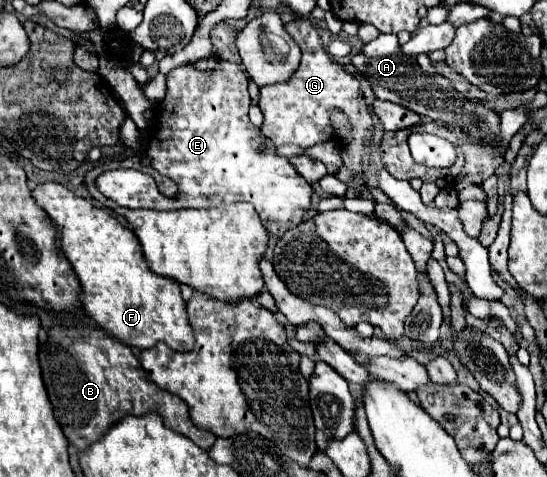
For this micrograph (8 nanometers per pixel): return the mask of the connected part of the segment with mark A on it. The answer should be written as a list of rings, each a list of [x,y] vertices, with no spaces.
[[[378,35],[374,41],[366,43],[358,55],[354,55],[352,65],[364,79],[370,83],[374,95],[378,99],[386,99],[392,103],[398,103],[426,119],[432,119],[436,123],[452,123],[472,137],[478,139],[492,139],[498,133],[500,117],[494,111],[488,111],[484,107],[476,107],[472,101],[468,101],[464,95],[460,95],[452,83],[442,75],[428,75],[420,69],[416,63],[416,57],[408,57],[400,51],[400,43],[396,35]]]

